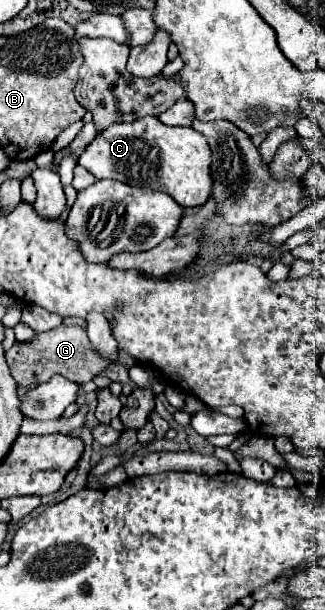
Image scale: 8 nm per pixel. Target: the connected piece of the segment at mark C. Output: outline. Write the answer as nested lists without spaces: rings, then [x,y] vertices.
[[[157,116],[133,122],[117,122],[99,132],[83,150],[79,164],[95,178],[111,178],[129,186],[145,186],[167,192],[179,206],[201,206],[209,200],[211,150],[207,138],[183,126],[165,126]]]

